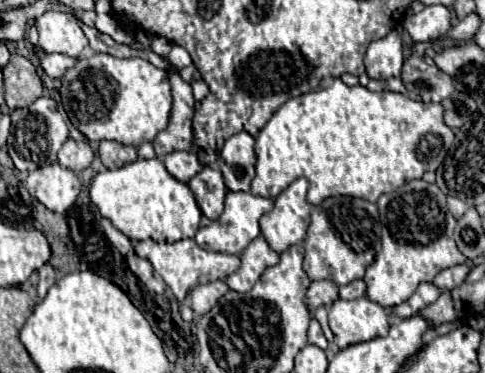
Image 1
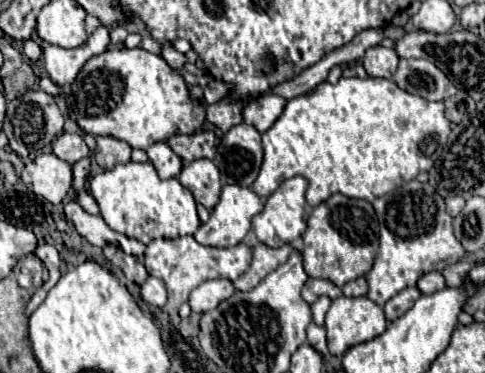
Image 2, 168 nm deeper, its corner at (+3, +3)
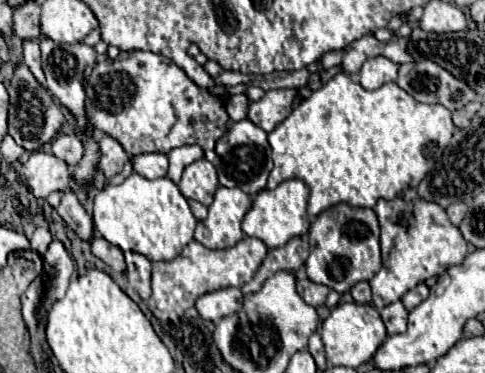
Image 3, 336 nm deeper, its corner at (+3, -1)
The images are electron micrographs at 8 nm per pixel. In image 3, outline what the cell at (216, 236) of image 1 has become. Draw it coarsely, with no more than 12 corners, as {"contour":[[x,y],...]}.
{"contour":[[220,186],[194,238],[212,250],[234,246],[252,198]]}

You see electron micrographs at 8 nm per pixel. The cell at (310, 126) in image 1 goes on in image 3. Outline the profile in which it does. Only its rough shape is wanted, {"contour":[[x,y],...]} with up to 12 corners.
{"contour":[[346,72],[270,134],[268,188],[374,208],[434,168],[452,112]]}

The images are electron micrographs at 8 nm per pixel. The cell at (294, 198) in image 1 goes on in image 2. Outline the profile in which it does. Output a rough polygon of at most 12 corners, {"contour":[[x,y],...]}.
{"contour":[[284,180],[252,218],[260,242],[280,248],[304,234],[308,180]]}

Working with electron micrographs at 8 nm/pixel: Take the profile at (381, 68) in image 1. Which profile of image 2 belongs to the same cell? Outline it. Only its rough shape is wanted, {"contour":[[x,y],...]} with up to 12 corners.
{"contour":[[378,44],[366,50],[368,76],[392,80],[398,54]]}

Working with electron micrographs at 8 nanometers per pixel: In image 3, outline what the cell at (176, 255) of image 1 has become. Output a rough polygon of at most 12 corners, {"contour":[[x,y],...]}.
{"contour":[[192,240],[172,262],[152,264],[150,312],[178,320],[220,288],[242,288],[264,242],[226,250]]}

